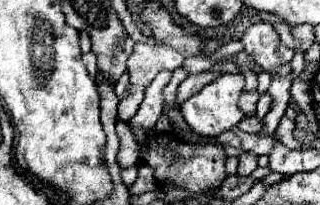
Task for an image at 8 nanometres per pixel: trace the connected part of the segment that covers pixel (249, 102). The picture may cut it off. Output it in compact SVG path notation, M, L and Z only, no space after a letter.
M252 91L252 93L242 93L242 97L240 97L240 109L242 109L242 113L244 115L252 115L254 111L256 111L256 103L258 103L258 93L256 91Z

